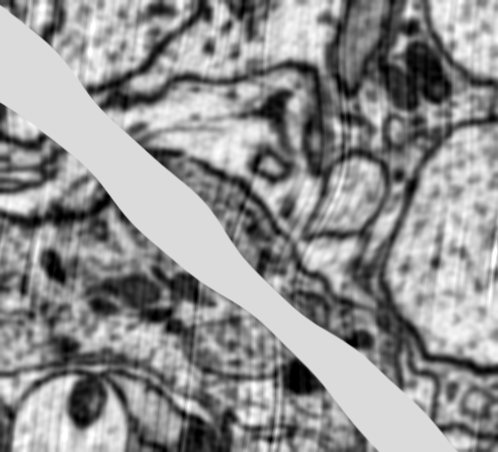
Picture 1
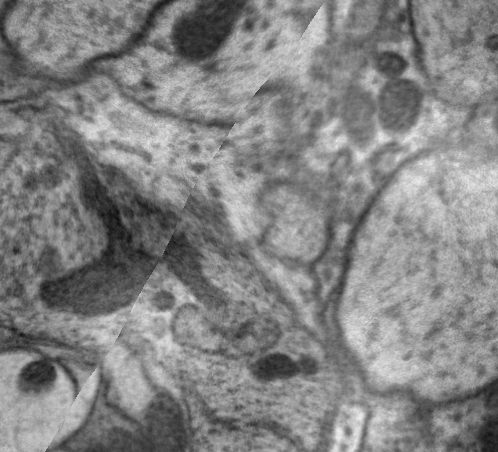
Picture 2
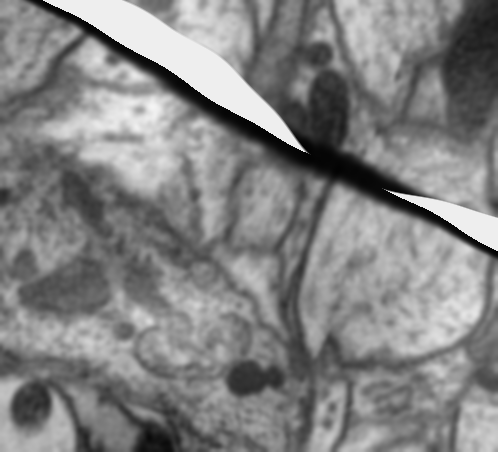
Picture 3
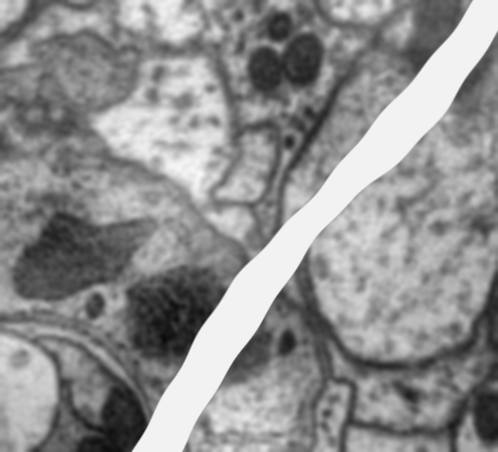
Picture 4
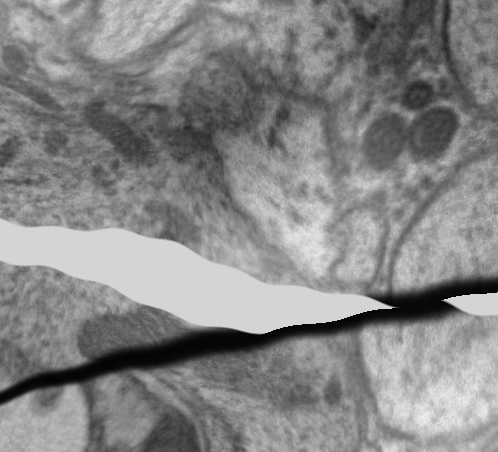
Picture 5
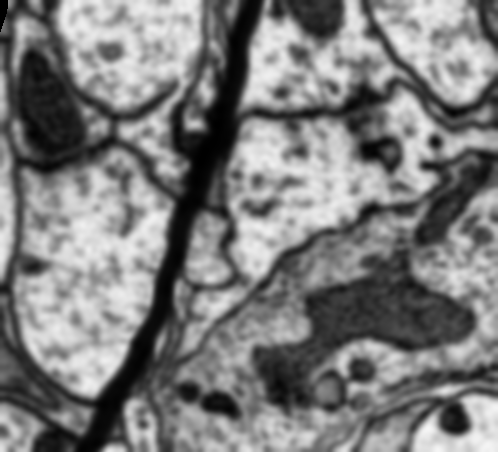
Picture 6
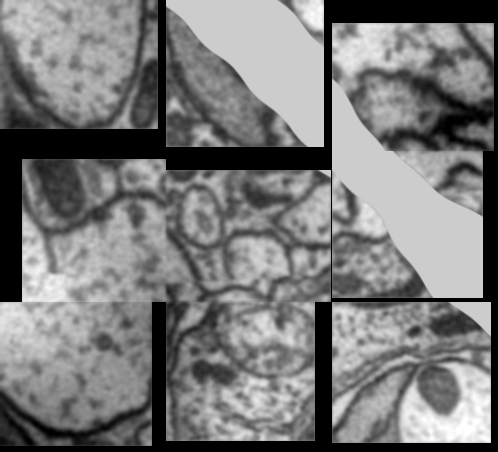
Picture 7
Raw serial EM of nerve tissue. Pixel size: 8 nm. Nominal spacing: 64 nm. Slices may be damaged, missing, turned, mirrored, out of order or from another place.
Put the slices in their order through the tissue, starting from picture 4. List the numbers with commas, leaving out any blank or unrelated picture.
4, 5, 6, 2, 3, 1, 7

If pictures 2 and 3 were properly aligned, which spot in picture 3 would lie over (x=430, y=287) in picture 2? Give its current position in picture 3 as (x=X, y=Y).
(x=386, y=230)

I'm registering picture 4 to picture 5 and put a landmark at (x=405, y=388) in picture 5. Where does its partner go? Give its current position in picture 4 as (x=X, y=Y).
(x=374, y=324)

